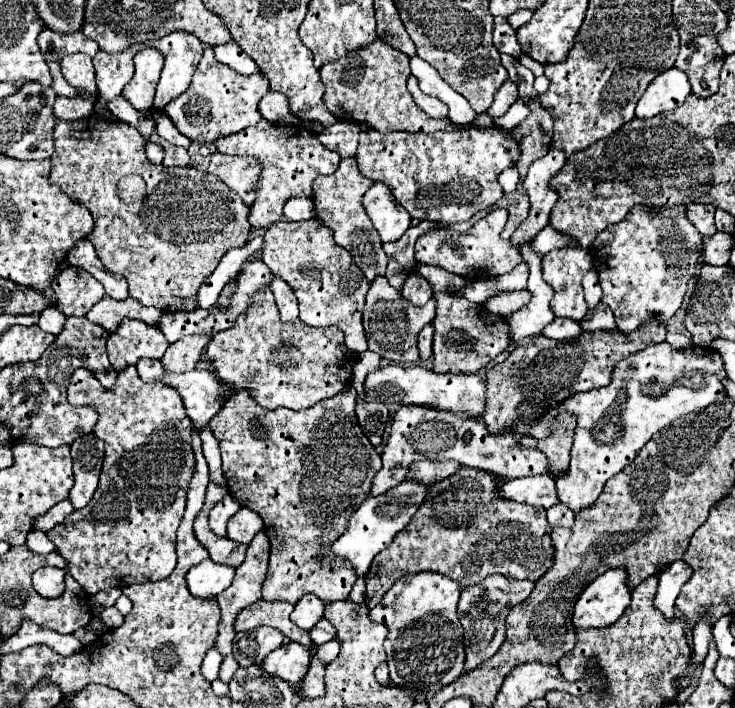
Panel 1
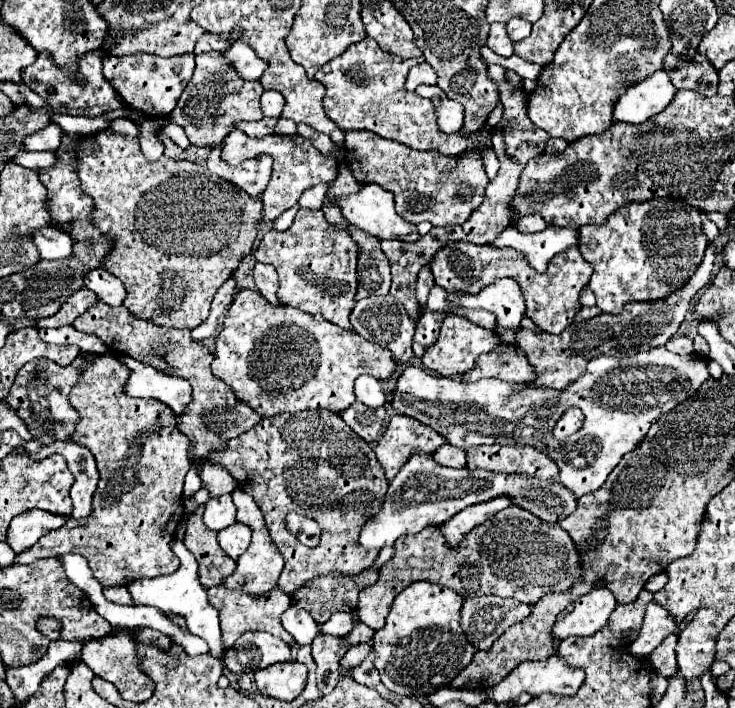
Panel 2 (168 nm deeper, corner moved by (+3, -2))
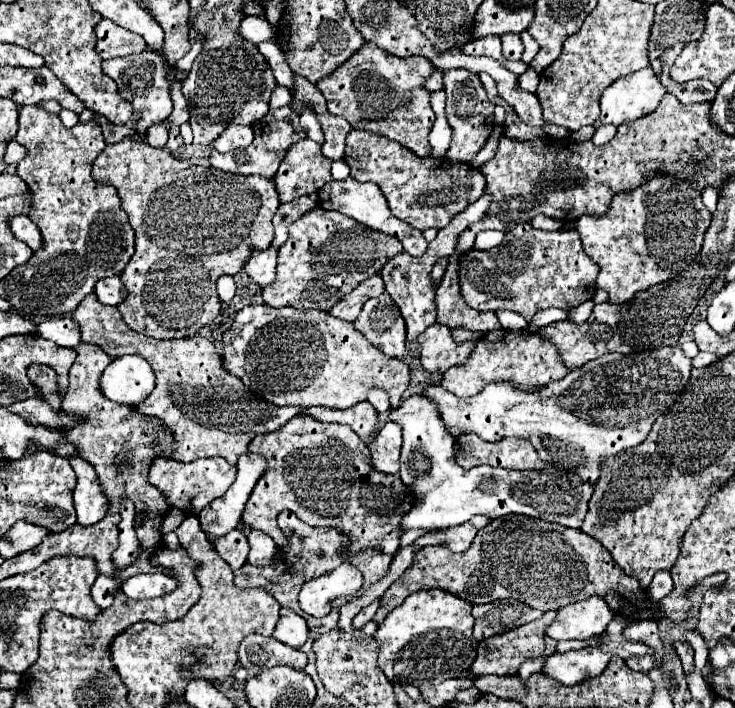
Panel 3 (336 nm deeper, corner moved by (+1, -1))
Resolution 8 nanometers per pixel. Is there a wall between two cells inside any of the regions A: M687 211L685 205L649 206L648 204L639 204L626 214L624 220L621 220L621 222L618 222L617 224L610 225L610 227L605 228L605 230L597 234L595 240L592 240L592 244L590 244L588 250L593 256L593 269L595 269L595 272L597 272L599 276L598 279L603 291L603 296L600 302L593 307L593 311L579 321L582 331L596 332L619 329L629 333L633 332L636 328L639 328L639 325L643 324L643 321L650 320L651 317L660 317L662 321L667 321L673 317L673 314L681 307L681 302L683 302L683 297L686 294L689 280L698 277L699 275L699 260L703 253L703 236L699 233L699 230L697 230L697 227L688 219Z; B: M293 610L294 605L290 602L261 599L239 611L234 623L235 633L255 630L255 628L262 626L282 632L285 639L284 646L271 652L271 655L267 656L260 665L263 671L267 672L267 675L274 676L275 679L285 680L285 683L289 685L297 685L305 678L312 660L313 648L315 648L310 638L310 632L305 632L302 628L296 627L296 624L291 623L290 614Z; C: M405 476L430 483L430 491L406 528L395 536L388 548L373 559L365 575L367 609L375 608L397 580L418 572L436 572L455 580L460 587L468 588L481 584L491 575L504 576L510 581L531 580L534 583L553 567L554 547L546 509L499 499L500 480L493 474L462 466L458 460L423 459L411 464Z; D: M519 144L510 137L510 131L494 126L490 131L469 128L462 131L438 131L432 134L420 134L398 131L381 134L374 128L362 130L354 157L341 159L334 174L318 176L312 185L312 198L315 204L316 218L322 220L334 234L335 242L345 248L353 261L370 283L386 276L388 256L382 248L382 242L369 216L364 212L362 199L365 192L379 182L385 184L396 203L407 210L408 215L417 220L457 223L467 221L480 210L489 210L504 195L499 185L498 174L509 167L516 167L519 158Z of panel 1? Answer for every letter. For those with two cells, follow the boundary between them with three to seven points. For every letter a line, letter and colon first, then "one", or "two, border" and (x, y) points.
A: two, border (600, 302), (604, 303), (612, 312), (616, 328)
B: two, border (285, 641), (292, 640), (312, 649)
C: two, border (462, 466), (454, 474), (430, 485)
D: two, border (354, 157), (358, 170), (373, 183)

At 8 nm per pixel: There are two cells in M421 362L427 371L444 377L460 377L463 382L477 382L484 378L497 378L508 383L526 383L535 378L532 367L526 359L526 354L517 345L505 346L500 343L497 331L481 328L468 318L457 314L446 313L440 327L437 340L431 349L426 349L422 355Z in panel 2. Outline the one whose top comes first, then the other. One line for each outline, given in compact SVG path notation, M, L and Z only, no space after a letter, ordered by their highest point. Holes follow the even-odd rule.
M446 313L435 344L431 349L425 350L421 362L427 371L435 375L460 377L468 370L472 370L481 354L487 354L499 344L501 343L497 331L481 328L475 322L457 314Z
M501 343L487 354L481 354L472 370L460 376L463 382L477 382L484 378L497 378L508 383L526 383L534 379L535 375L521 348Z

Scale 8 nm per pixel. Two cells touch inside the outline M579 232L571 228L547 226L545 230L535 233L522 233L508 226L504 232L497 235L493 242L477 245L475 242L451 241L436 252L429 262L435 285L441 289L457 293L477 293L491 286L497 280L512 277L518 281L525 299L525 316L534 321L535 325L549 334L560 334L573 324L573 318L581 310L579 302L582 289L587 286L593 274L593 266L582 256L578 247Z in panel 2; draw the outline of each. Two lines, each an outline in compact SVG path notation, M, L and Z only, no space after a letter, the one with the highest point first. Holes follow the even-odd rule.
M508 226L504 232L493 239L492 246L512 247L521 252L534 270L545 272L553 256L569 248L578 247L579 232L571 228L547 226L535 233L522 233Z
M451 241L436 252L429 262L435 285L457 293L477 293L497 280L512 277L518 281L525 299L525 316L549 334L560 334L573 324L573 318L581 310L579 302L582 289L593 274L593 266L587 262L577 247L569 248L552 257L545 272L538 272L526 261L526 257L512 247L495 247L492 243L477 245L475 242Z

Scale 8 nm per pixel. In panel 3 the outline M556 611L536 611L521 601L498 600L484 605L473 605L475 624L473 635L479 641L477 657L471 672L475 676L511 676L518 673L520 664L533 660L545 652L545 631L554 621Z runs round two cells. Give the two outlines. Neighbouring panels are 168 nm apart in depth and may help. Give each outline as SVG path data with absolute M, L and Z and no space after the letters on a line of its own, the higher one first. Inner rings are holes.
M498 600L484 605L473 605L475 624L473 635L480 642L495 634L526 625L544 615L521 601Z
M556 611L544 612L542 617L534 620L526 625L520 625L518 628L510 629L505 633L495 634L493 637L488 637L479 642L477 648L477 657L473 665L471 665L471 672L475 676L498 675L511 676L518 673L520 664L527 660L533 660L540 656L544 657L545 652L545 631L547 627L554 621Z

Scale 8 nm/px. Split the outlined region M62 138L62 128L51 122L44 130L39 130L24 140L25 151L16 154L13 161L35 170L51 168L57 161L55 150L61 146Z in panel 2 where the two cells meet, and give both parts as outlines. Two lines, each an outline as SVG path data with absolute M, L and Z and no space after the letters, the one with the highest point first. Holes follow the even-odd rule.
M51 122L51 124L44 127L44 130L39 130L35 134L29 135L24 140L24 149L31 152L55 152L57 147L61 146L62 138L62 128L58 124Z
M22 151L14 156L13 161L26 168L41 170L51 168L57 161L57 155L52 151Z

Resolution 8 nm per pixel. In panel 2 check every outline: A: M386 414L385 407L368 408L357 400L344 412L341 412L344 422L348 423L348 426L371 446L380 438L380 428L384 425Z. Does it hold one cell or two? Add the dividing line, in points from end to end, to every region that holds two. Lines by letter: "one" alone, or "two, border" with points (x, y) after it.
A: one

